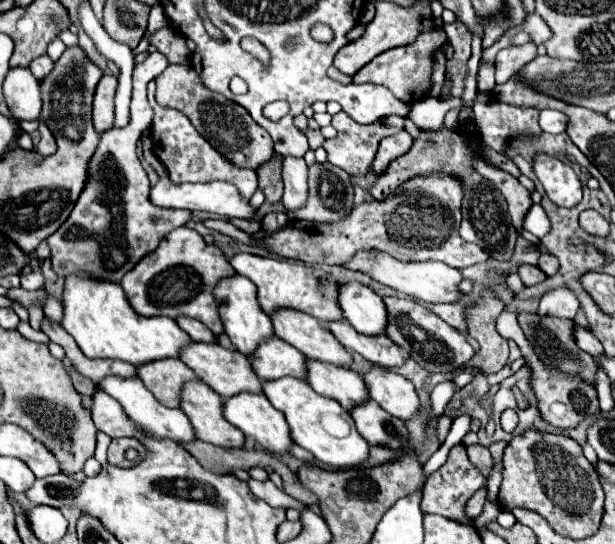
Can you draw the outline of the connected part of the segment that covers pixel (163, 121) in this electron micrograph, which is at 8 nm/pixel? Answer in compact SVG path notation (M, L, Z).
M154 81L148 83L148 101L150 107L154 109L154 117L152 117L152 151L154 155L166 165L168 169L168 177L172 183L196 183L196 181L228 181L232 185L236 185L238 193L244 199L250 199L254 195L254 191L258 189L258 177L254 171L250 169L240 169L230 165L220 153L216 153L214 147L210 147L210 143L192 127L190 119L176 111L176 109L164 109L156 103L154 99Z

